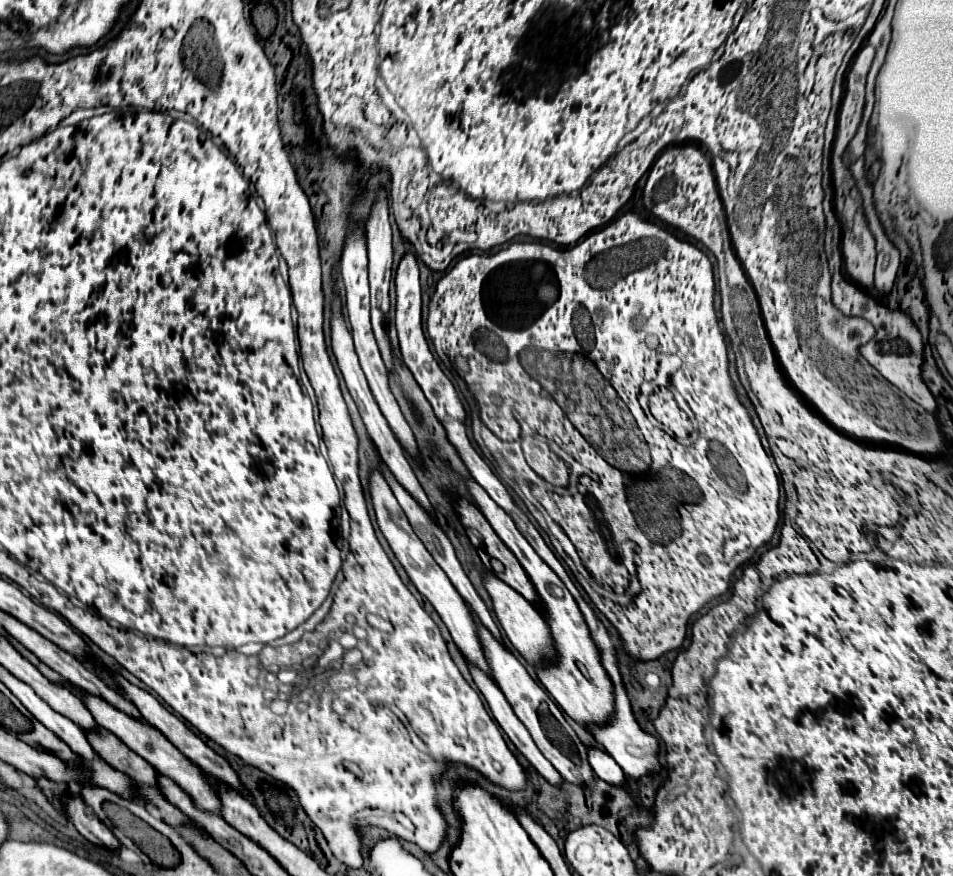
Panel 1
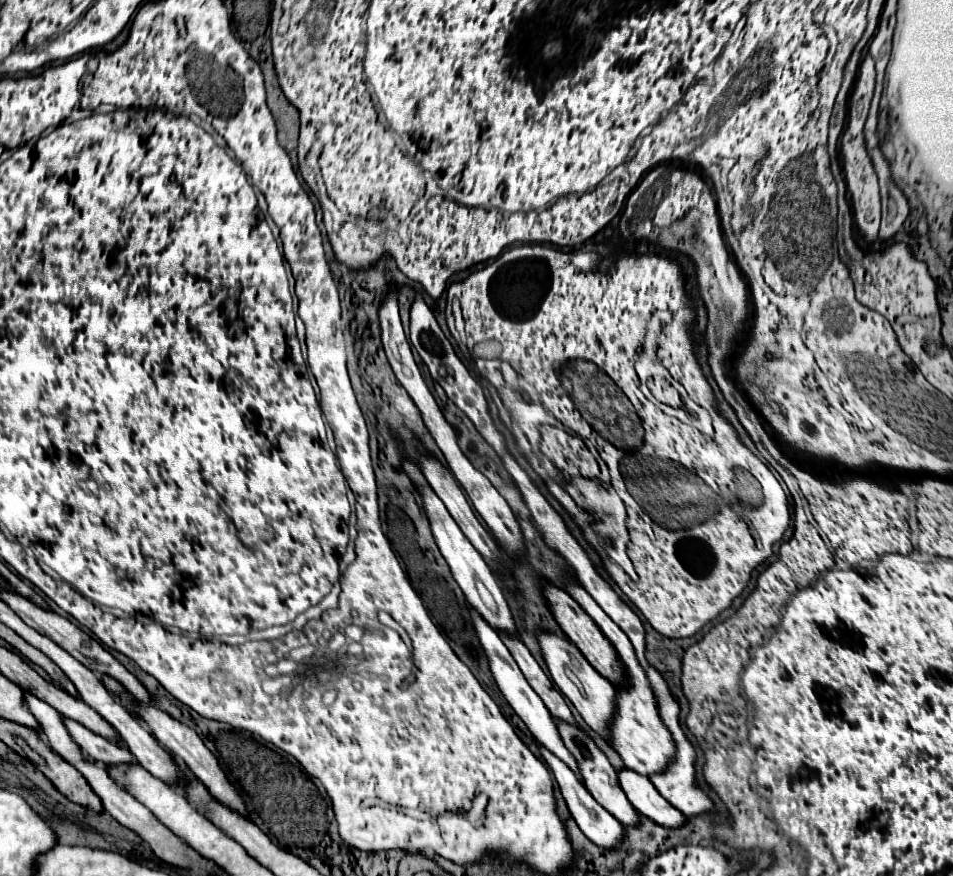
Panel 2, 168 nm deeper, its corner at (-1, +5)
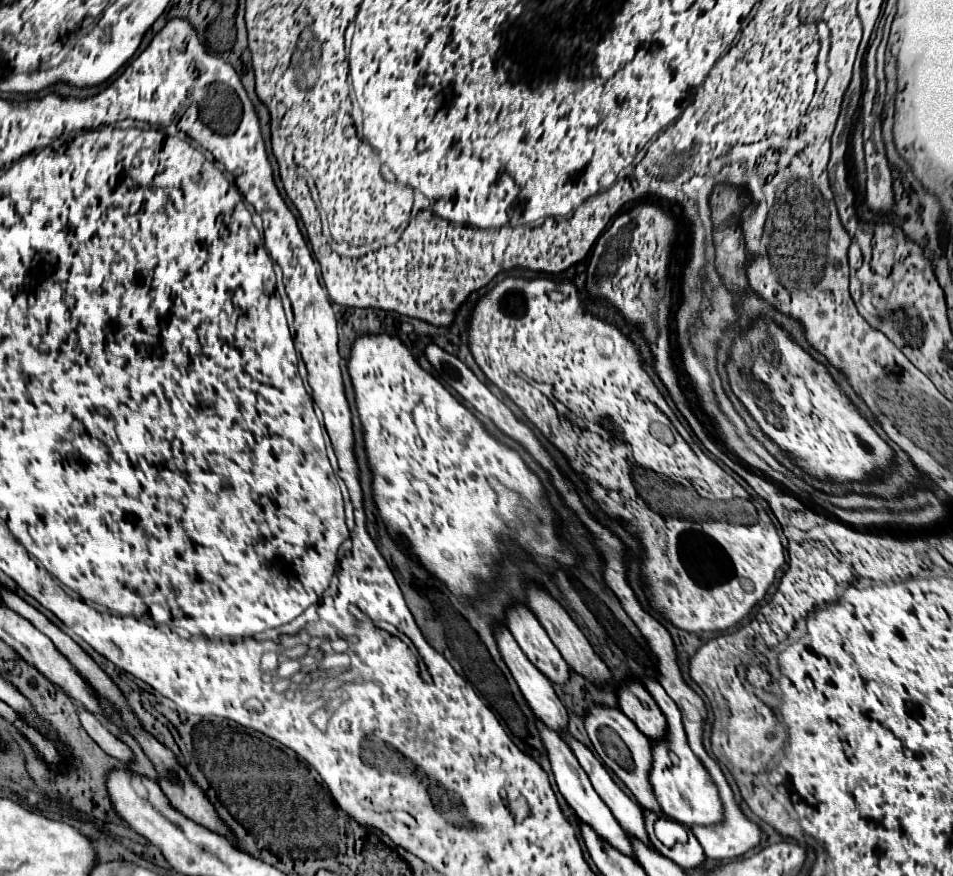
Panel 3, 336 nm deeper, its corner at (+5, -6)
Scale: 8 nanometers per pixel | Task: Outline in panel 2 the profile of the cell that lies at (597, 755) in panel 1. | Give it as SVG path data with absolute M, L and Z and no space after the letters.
M623 769L619 771L619 783L627 793L627 799L631 801L631 805L643 817L669 829L677 829L687 823L687 817L675 807L671 807L671 803L667 803L667 799L659 795L655 785L647 777L637 775L631 769Z

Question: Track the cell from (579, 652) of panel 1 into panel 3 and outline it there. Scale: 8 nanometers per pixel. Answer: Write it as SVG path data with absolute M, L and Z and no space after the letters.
M645 674L645 678L641 678L641 682L645 684L645 688L649 690L649 694L653 696L653 700L657 702L659 710L663 712L663 716L667 720L667 736L661 740L649 740L649 744L651 744L649 784L651 784L651 790L657 798L661 810L665 814L669 814L669 818L673 818L677 822L685 822L687 826L689 824L713 824L713 822L721 820L723 810L721 810L721 802L717 796L717 788L711 782L705 768L701 766L701 762L695 758L695 754L687 746L679 708L665 694L661 684L657 684L653 678L649 678Z

